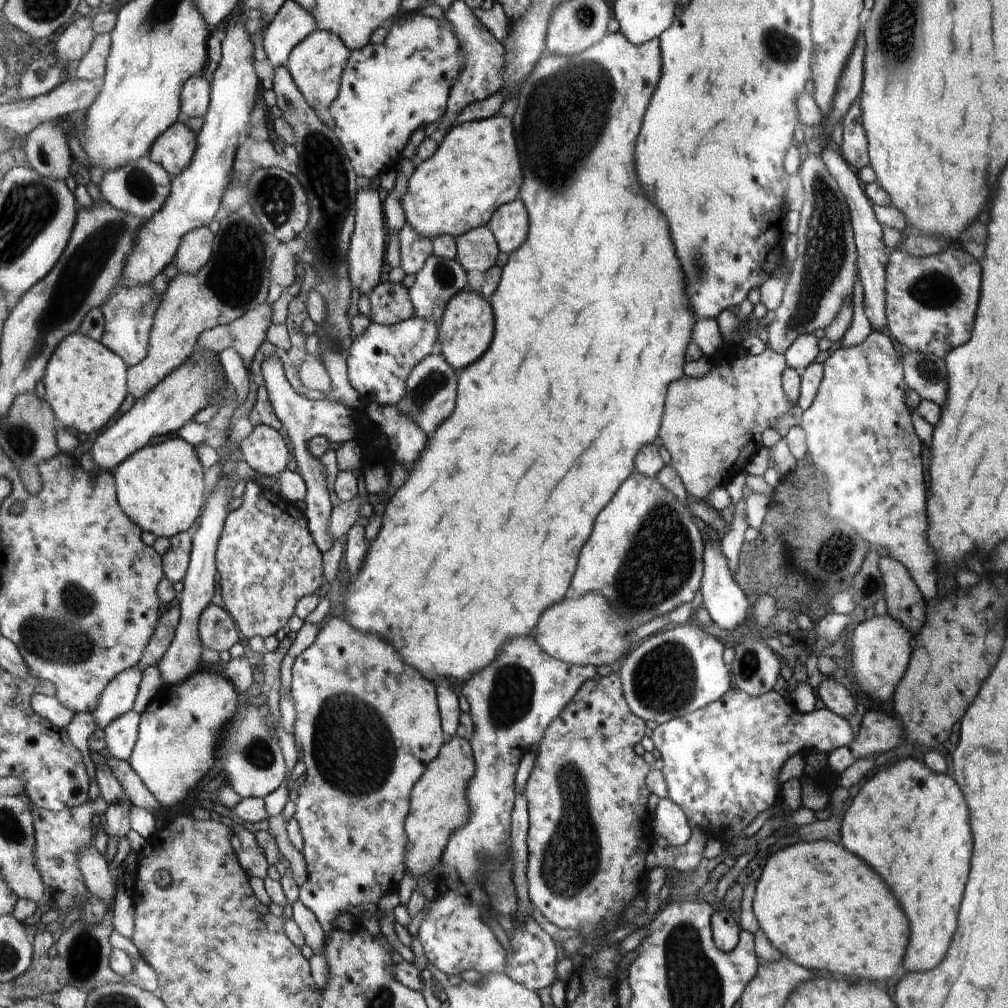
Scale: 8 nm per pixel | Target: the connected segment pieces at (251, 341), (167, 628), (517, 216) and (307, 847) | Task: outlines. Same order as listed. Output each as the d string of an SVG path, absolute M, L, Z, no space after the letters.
M264 302L228 325L233 338L231 347L245 360L247 367L260 344L267 340L267 328L272 319L273 307Z
M180 598L176 599L178 603L162 615L160 622L158 622L158 628L156 628L156 632L154 632L154 636L152 636L148 646L143 650L142 660L140 660L140 664L138 665L142 670L146 669L147 666L156 665L164 656L166 650L168 650L174 638L174 630L176 630L176 626L178 626L178 618L180 618L181 615L179 607Z
M520 198L503 204L493 212L487 225L500 251L511 255L525 243L529 229L528 215Z
M340 617L329 619L319 630L316 640L304 652L301 652L298 658L295 658L292 666L292 680L290 680L292 684L290 686L292 686L291 696L296 709L293 735L300 748L300 759L306 764L305 779L299 787L299 795L295 801L296 811L293 815L298 821L303 838L303 851L301 853L307 866L307 879L299 888L299 900L314 913L325 936L329 935L329 932L335 927L332 925L334 918L340 913L348 912L346 908L349 905L378 903L381 896L394 890L394 886L399 884L406 871L407 834L405 820L410 810L411 790L424 774L427 764L438 756L441 746L447 740L441 727L435 684L430 684L430 680L420 676L420 672L414 670L412 666L406 668L406 678L404 678L404 674L388 674L386 666L406 666L406 662L402 660L402 656L398 656L398 652L388 642L384 642L378 636L370 636L370 633L354 628L348 620Z

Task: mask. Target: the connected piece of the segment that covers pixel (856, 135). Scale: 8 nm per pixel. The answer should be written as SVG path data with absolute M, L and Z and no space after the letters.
M858 102L848 107L841 122L843 142L839 151L851 168L859 171L869 164L869 156L866 131L862 124L862 109Z

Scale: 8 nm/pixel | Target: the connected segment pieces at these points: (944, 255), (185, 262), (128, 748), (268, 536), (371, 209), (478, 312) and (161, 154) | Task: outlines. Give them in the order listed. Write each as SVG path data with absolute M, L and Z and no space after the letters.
M946 248L924 258L896 249L890 253L885 271L885 315L888 330L900 344L908 346L912 353L934 353L944 359L951 350L970 340L982 284L980 262L976 262L970 254L960 248Z
M208 227L192 229L182 237L172 262L180 273L197 273L210 260L214 237Z
M132 708L105 726L107 748L114 758L129 760L140 734L140 722L141 715Z
M256 481L246 483L241 506L228 513L215 552L215 565L220 582L222 608L233 618L244 638L275 635L290 616L302 596L314 595L324 584L322 554L309 532L309 521L294 502L283 495L259 486Z
M358 189L356 196L356 228L352 232L348 252L348 270L350 282L359 294L369 295L373 288L382 282L382 266L384 266L384 244L386 244L386 228L380 196L374 190Z
M462 290L449 300L438 326L438 340L442 345L442 356L458 374L463 368L476 362L488 350L493 332L494 315L490 302L480 292Z
M177 121L156 140L148 155L156 164L161 164L166 172L176 176L193 162L196 150L196 134L185 122Z

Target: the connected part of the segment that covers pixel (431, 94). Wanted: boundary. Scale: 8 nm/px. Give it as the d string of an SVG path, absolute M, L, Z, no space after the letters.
M420 12L407 13L396 18L395 22L390 28L387 37L384 42L379 45L367 44L366 48L356 49L350 53L348 63L341 80L341 94L338 95L336 102L329 108L328 112L332 118L334 118L335 128L333 131L337 134L338 140L343 144L345 153L349 156L349 159L353 163L353 167L356 169L356 175L364 176L364 178L376 178L382 170L386 170L390 164L396 164L402 158L402 151L410 136L413 132L416 132L418 128L427 127L429 124L434 124L440 120L441 116L447 109L447 100L449 99L449 92L452 83L458 76L462 66L463 58L459 55L459 38L454 32L453 26L448 22L446 18L433 18L421 16Z

